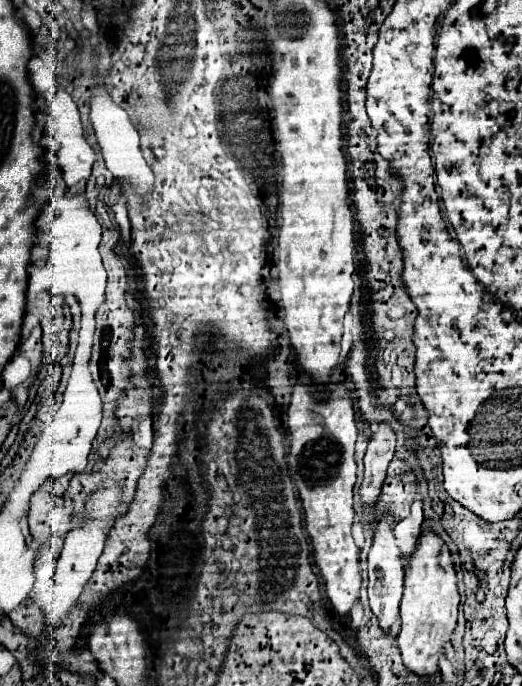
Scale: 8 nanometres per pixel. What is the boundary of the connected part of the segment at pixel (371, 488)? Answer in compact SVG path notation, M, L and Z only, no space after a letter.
M374 422L372 424L372 436L366 448L364 456L364 482L360 488L362 504L366 512L374 512L372 506L380 494L380 486L386 478L386 468L390 460L394 458L394 446L396 446L396 434L390 426L390 422Z

